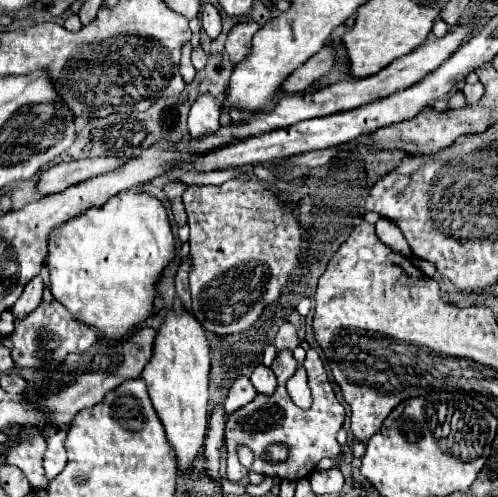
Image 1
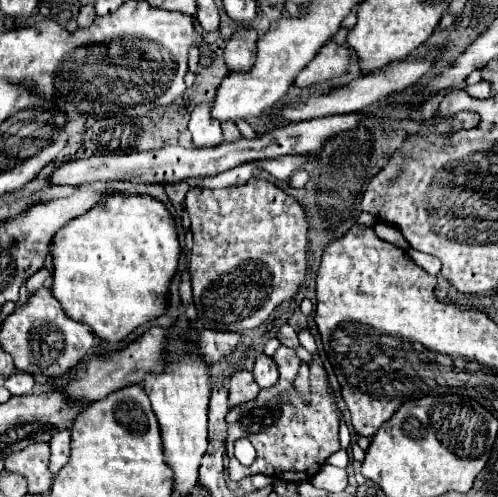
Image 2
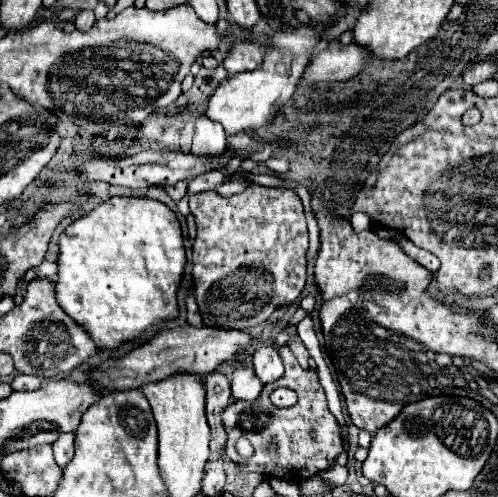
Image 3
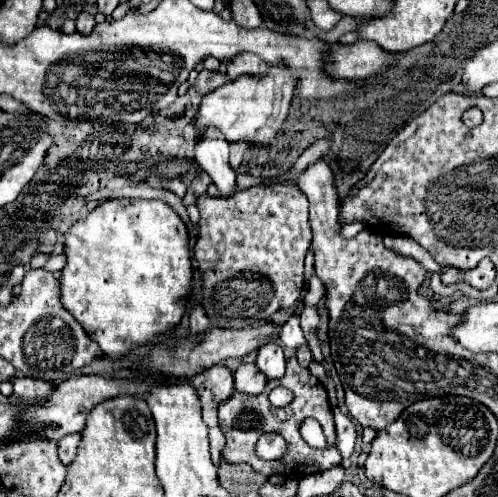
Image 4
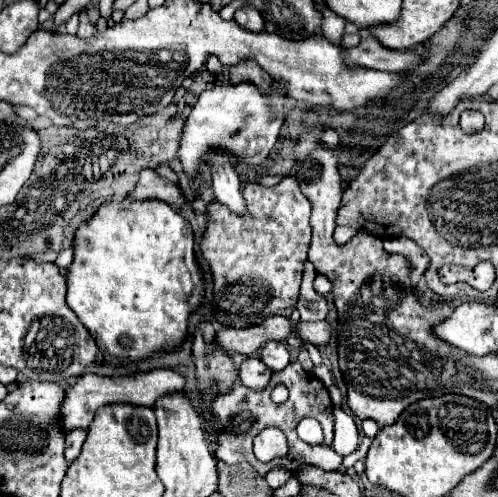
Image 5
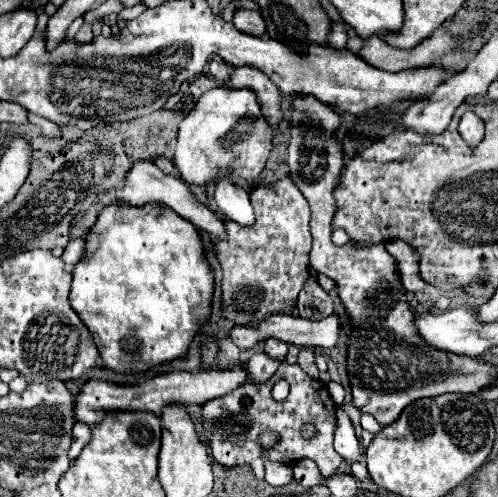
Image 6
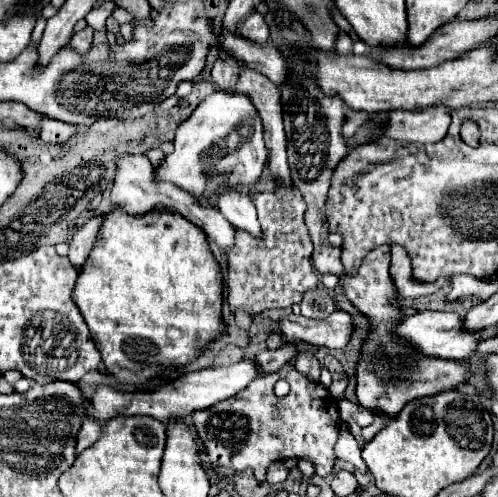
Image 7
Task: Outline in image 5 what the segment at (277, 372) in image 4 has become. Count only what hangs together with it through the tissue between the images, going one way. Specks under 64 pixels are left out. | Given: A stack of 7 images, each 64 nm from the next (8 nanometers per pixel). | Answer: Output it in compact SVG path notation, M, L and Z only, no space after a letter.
M268 342L262 348L260 360L266 364L266 368L270 372L280 372L290 362L290 354L288 354L288 350L286 350L286 346L282 342Z

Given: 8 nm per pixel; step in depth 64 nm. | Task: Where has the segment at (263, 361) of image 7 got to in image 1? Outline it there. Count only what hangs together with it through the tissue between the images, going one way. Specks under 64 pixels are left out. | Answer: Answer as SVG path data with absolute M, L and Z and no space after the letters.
M240 376L240 378L232 384L232 388L230 388L230 392L228 392L228 398L226 398L226 402L224 402L226 414L232 414L232 412L236 412L236 408L246 406L248 402L252 402L254 396L256 396L256 390L252 388L250 380L248 380L246 376Z

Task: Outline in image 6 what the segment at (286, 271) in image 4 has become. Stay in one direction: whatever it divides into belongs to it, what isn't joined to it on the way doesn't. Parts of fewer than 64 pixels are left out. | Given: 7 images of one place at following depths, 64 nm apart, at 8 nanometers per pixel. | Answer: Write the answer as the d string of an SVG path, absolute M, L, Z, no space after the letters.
M290 176L272 186L252 188L250 202L256 214L252 226L242 226L216 212L224 222L226 238L212 238L212 252L222 266L222 316L242 326L260 322L268 314L290 312L296 306L298 292L308 278L308 252L312 248L308 200Z

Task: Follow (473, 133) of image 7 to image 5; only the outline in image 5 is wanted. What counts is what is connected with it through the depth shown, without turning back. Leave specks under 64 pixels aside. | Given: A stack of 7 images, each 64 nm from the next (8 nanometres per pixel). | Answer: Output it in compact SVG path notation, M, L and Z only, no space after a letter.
M472 110L462 114L462 130L464 132L476 132L478 128L482 128L482 114L472 114Z

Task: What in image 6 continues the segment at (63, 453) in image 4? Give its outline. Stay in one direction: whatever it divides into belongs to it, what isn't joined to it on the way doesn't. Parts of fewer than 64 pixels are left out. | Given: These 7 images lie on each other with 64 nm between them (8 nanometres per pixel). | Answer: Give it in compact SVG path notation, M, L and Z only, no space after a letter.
M74 424L74 428L72 428L72 446L68 450L68 458L76 460L78 454L82 452L82 448L88 444L88 440L90 440L90 426Z

